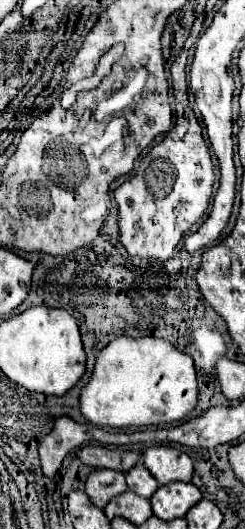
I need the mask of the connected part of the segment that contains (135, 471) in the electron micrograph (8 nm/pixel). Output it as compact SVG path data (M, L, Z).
M137 462L135 468L131 468L125 474L125 478L129 482L129 490L143 498L149 498L159 488L159 482L151 476L151 472L147 472L147 468L141 462Z

